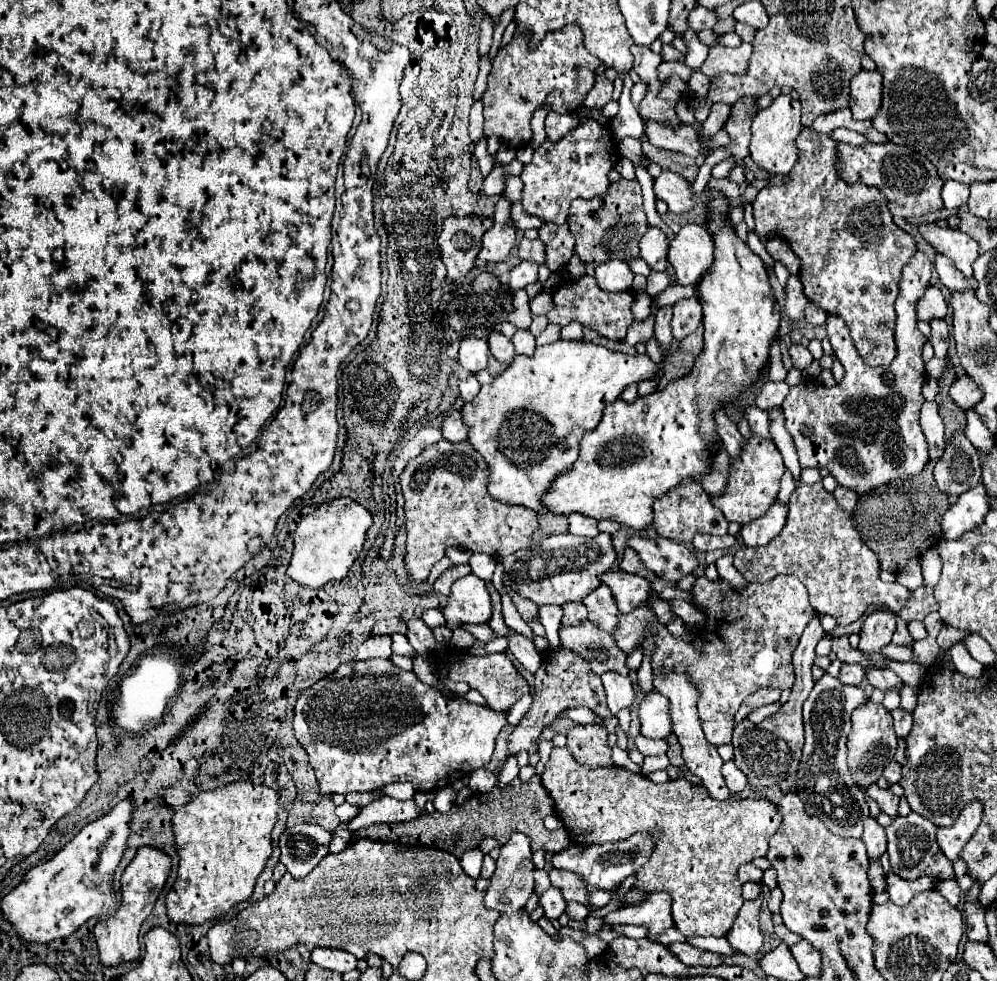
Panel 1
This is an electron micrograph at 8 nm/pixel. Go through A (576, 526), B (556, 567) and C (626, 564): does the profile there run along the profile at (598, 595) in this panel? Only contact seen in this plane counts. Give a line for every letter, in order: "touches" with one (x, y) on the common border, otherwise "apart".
A: apart
B: touches (590, 592)
C: apart

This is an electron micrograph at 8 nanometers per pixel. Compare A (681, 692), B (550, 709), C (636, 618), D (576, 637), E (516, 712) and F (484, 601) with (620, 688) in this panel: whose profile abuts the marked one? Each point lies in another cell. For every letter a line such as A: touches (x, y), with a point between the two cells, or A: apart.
A: apart
B: touches (605, 695)
C: apart
D: touches (615, 672)
E: apart
F: apart

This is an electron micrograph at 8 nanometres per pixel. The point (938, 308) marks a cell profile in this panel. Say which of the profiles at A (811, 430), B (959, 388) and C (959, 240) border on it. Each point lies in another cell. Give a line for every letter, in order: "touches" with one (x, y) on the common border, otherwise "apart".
A: touches (919, 300)
B: apart
C: apart

